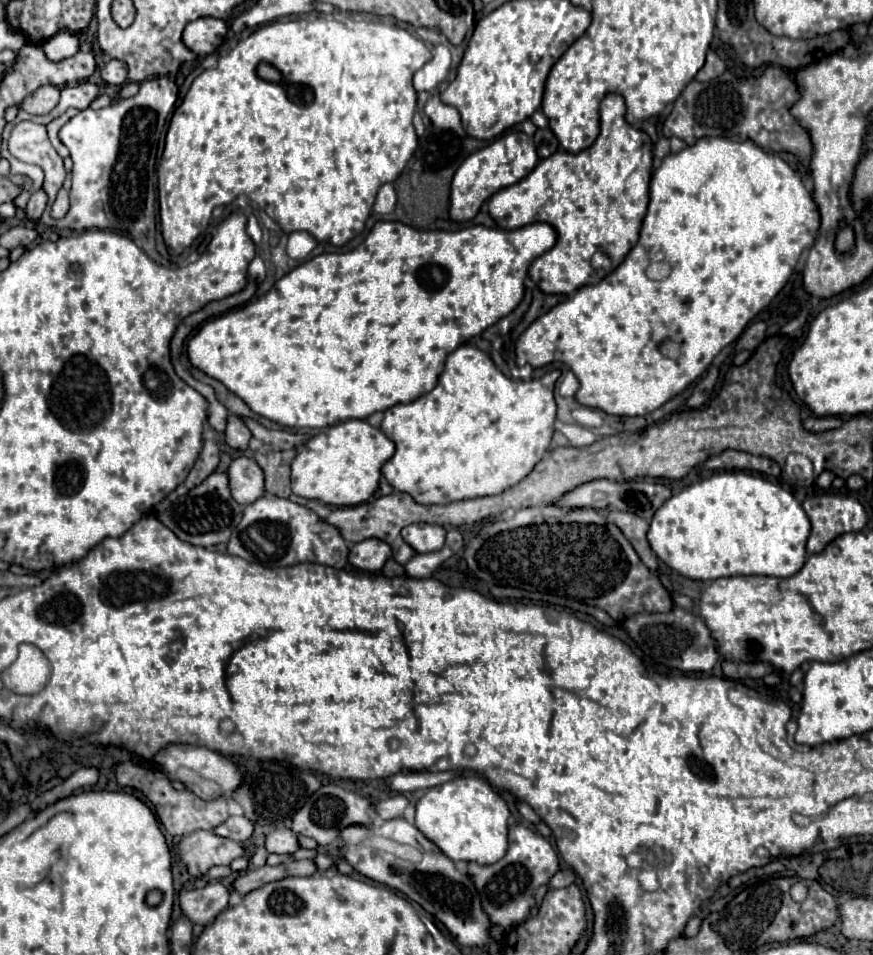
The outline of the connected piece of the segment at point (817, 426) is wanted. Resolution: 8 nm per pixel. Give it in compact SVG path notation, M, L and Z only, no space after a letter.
M811 417L811 419L807 419L803 425L805 425L807 431L815 431L815 433L819 433L819 431L839 429L839 427L843 425L843 421L841 421L839 417Z

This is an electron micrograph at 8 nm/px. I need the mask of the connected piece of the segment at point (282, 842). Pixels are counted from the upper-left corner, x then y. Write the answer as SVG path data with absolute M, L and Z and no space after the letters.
M273 829L265 837L265 849L277 855L293 855L299 849L299 839L291 829Z

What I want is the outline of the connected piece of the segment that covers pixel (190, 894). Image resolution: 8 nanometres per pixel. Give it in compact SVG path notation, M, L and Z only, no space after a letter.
M217 881L205 885L203 889L193 889L193 891L181 889L179 903L183 913L191 919L191 923L209 925L227 907L229 897L231 897L231 887Z

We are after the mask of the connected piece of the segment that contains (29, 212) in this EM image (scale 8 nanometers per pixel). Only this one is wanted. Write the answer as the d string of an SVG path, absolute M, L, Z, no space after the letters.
M43 189L35 191L35 193L31 195L27 207L25 207L25 215L27 215L27 219L29 219L29 221L37 221L37 219L41 217L45 205L47 205L47 195L43 193Z

